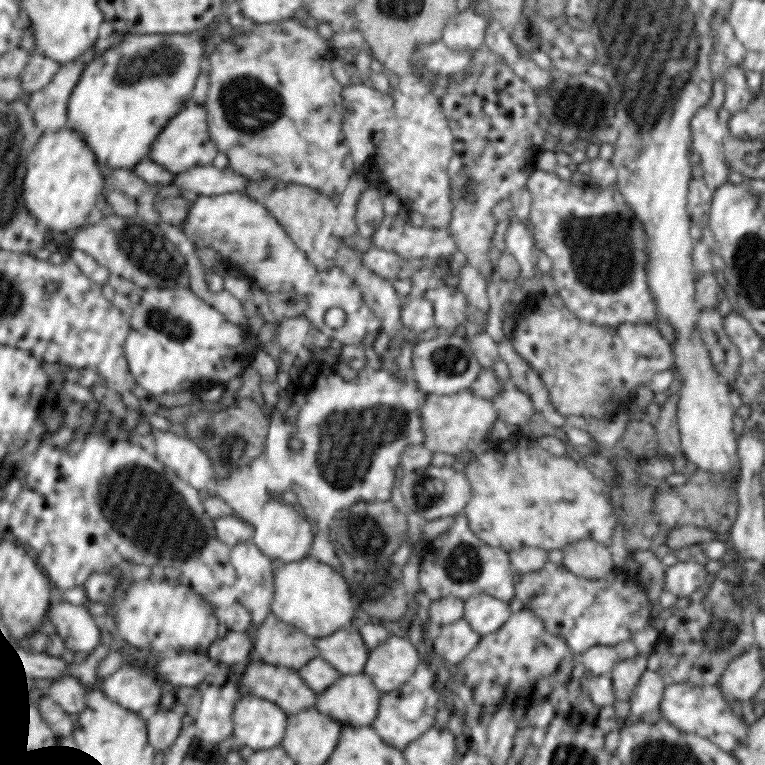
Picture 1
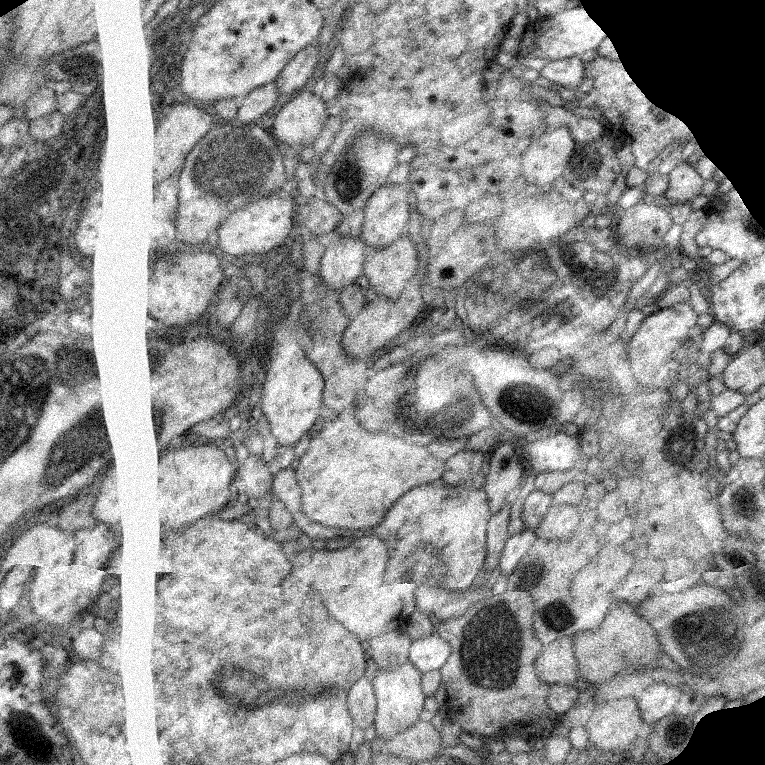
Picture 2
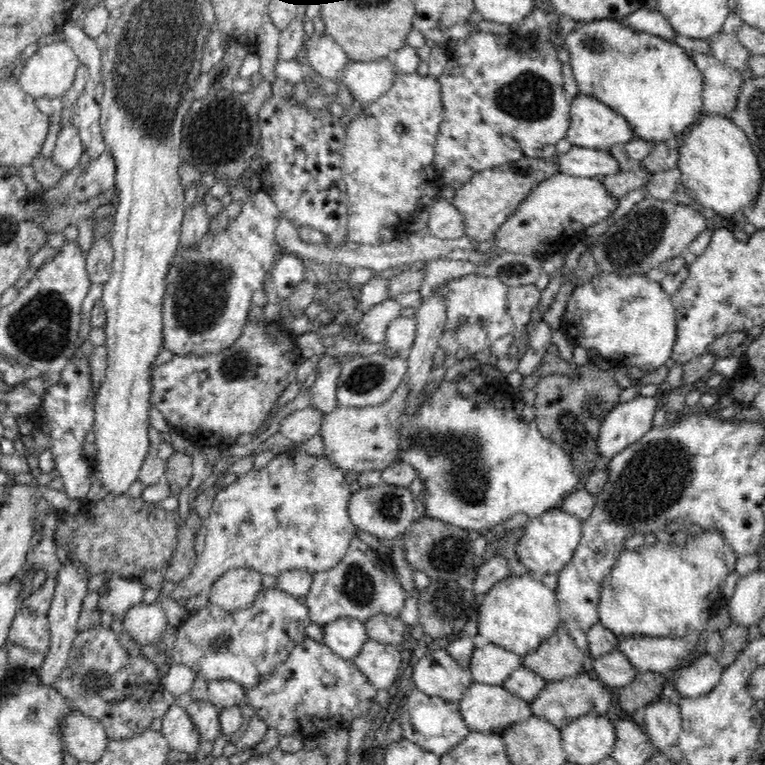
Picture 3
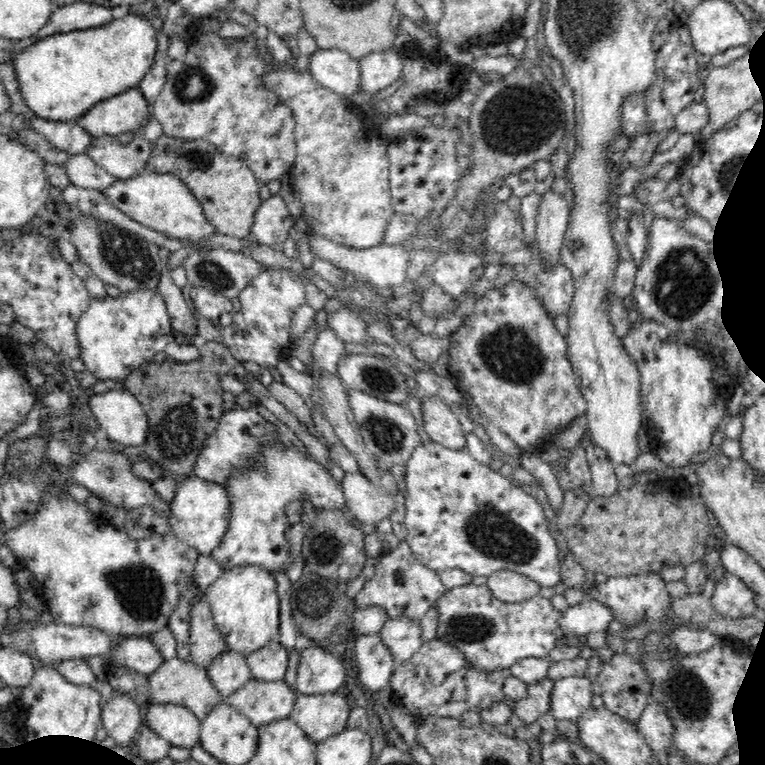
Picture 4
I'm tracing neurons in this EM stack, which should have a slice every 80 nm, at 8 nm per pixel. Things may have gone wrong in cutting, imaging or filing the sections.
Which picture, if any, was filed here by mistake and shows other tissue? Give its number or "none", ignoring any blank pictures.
2

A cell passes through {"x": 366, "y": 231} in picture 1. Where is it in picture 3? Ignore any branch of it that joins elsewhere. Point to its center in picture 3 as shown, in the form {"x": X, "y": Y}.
{"x": 446, "y": 223}

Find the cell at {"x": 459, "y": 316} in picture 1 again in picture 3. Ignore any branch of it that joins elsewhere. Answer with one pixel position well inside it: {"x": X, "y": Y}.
{"x": 372, "y": 326}

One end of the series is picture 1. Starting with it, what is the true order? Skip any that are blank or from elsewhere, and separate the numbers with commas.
1, 3, 4

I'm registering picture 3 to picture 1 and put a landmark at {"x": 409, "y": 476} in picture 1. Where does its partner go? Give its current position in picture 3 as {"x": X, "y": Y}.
{"x": 400, "y": 495}

